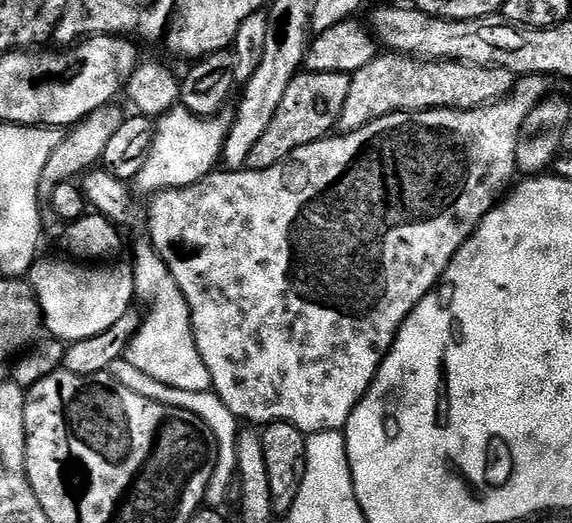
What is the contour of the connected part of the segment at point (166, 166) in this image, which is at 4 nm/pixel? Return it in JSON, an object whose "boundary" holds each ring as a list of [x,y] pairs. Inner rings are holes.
{"boundary":[[[173,108],[161,115],[156,122],[154,144],[146,156],[146,164],[142,164],[142,172],[138,172],[134,180],[134,186],[145,196],[151,196],[162,190],[189,186],[213,173],[221,161],[220,153],[230,125],[227,117],[220,117],[202,118],[183,108]]]}

